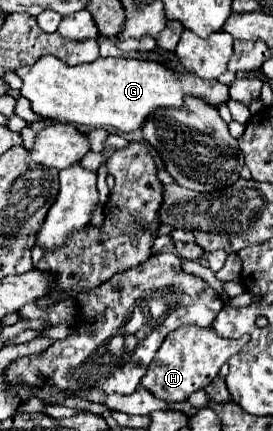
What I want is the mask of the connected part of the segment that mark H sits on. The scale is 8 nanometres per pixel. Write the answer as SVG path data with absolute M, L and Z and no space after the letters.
M182 326L170 332L156 352L146 376L142 378L142 386L158 396L158 400L166 400L168 404L186 402L190 394L206 388L220 372L222 364L228 362L230 356L240 352L250 342L250 336L242 336L240 340L220 338L212 328L196 328L196 326Z

